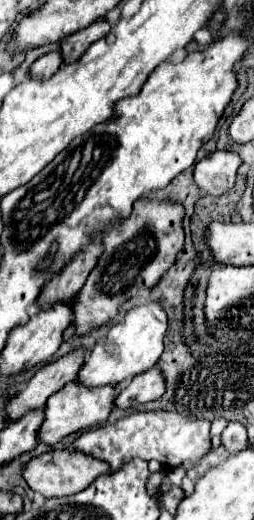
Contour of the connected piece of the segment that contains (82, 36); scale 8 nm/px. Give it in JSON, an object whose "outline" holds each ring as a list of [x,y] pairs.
{"outline":[[[97,20],[89,28],[83,28],[83,30],[75,32],[75,34],[63,38],[61,40],[61,56],[63,56],[63,62],[65,64],[77,62],[87,52],[89,44],[101,40],[103,36],[107,36],[109,30],[111,30],[111,26],[109,26],[107,20]]]}

